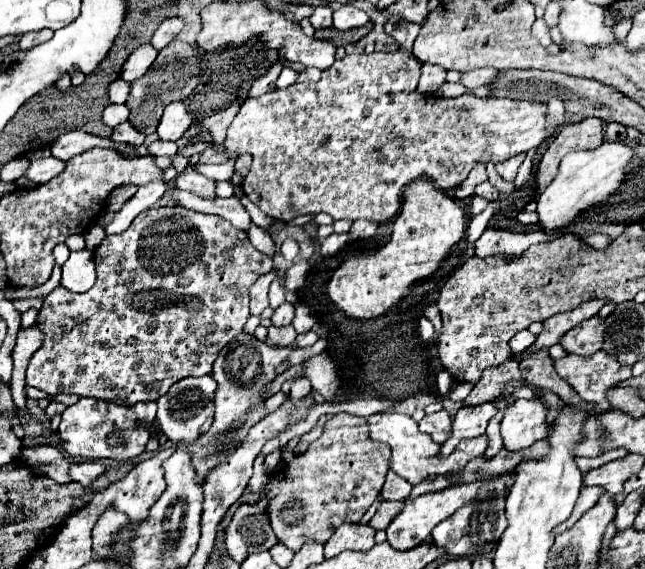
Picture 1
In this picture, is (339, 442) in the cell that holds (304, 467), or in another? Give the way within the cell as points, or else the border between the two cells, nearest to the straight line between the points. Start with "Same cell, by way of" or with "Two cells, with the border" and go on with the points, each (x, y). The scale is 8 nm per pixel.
Same cell, by way of (339, 444)

